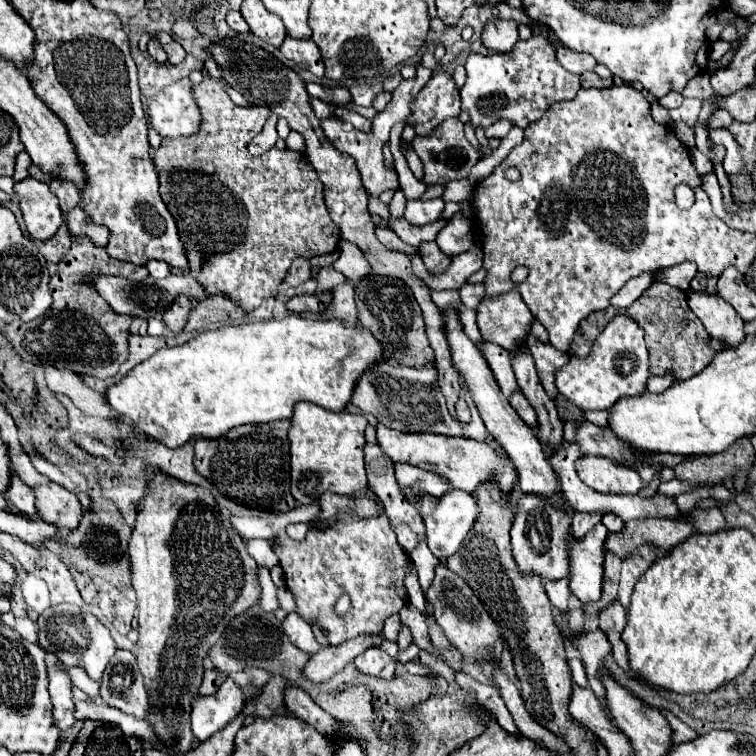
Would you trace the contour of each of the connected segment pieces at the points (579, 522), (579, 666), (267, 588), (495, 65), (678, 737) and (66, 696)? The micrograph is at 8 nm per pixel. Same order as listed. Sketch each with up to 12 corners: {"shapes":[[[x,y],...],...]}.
{"shapes":[[[574,511],[572,535],[582,539],[592,525],[600,523],[598,513]],[[569,659],[574,683],[586,687],[586,672],[582,661]],[[260,567],[260,609],[274,613],[280,603],[270,573]],[[544,37],[468,55],[462,111],[526,129],[580,79]],[[664,711],[676,745],[694,741],[694,729],[672,713]],[[48,669],[54,721],[74,725],[72,679],[66,669]]]}

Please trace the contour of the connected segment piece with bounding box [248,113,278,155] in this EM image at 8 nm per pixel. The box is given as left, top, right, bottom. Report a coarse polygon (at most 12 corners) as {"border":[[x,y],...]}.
{"border":[[272,113],[264,129],[248,143],[252,155],[274,147],[278,117]]}

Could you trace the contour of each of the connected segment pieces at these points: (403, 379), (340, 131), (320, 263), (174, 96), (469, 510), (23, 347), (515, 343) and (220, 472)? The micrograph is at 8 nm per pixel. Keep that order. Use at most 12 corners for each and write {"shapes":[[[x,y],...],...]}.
{"shapes":[[[376,363],[352,403],[408,433],[488,441],[472,405],[468,425],[448,415],[434,367]],[[416,67],[370,131],[324,119],[326,139],[356,161],[368,197],[398,189],[382,147],[394,123],[412,115],[410,101],[432,77]],[[338,249],[330,255],[310,259],[312,269],[332,265],[338,259]],[[186,77],[146,103],[162,137],[194,135],[200,111]],[[450,489],[424,517],[430,551],[446,561],[476,523],[474,493]],[[76,237],[52,307],[2,329],[22,359],[114,377],[132,317],[90,305],[80,275],[148,277]],[[518,291],[484,299],[484,341],[518,351],[534,315]],[[282,419],[196,439],[194,467],[260,513],[294,507]]]}

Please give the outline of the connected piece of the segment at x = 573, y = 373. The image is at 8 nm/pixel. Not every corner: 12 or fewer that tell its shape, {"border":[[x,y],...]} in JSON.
{"border":[[614,317],[586,357],[556,371],[580,409],[642,395],[650,373],[644,331]]}

